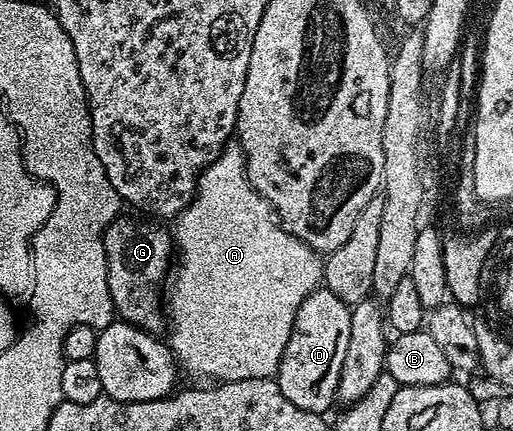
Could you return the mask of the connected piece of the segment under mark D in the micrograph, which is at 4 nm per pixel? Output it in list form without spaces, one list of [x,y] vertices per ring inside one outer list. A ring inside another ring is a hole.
[[[318,288],[310,292],[297,309],[293,331],[287,340],[287,348],[283,348],[283,360],[275,375],[283,396],[291,400],[295,408],[324,415],[325,410],[335,406],[347,340],[351,340],[350,306],[330,290]]]

